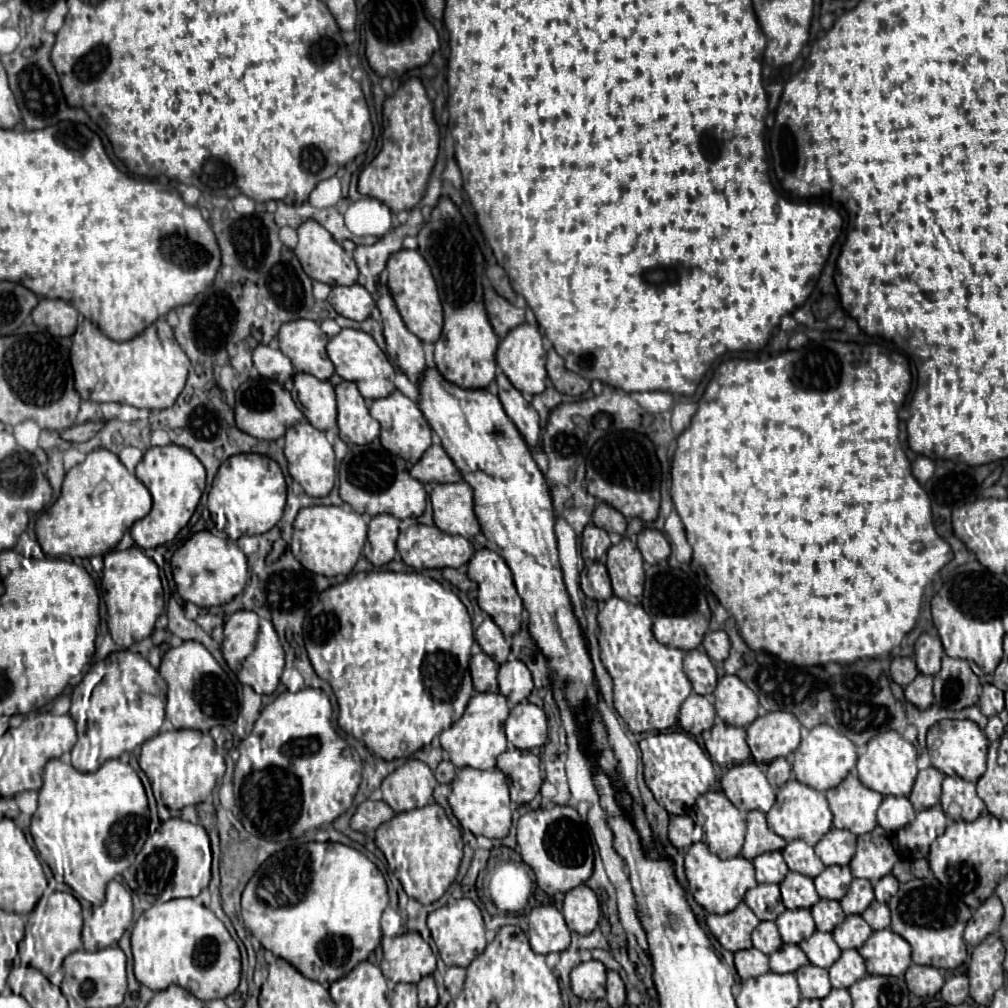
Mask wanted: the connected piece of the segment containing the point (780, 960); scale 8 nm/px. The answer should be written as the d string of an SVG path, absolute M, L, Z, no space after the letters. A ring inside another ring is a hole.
M782 944L774 954L770 954L770 970L778 974L796 972L806 964L808 964L808 958L796 944Z

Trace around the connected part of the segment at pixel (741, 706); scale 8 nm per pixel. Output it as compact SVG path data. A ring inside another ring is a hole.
M722 676L714 698L716 714L730 726L746 728L758 718L758 696L738 676Z

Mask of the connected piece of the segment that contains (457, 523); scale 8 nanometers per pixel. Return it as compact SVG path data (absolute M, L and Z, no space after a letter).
M436 484L430 502L434 508L434 522L442 532L458 534L468 540L480 532L470 484Z

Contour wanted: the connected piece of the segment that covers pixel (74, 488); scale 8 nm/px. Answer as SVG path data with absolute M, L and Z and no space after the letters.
M98 448L86 456L82 464L76 464L66 472L64 484L62 484L62 494L54 502L52 508L48 508L40 518L36 520L36 536L38 544L49 556L70 556L70 558L92 558L98 554L106 554L118 546L122 540L124 532L140 518L144 518L152 508L152 496L148 488L134 476L130 474L124 464L118 460L118 456L110 450Z

